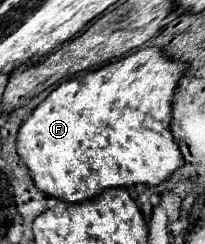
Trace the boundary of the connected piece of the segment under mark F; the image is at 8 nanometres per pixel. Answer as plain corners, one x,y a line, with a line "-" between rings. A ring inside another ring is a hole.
146,48
126,58
114,60
94,72
62,82
20,126
16,140
18,156
30,170
36,188
46,196
54,196
64,202
76,204
98,196
106,188
130,188
136,184
158,186
166,178
170,178
178,168
184,166
178,144
174,142
168,128
172,114
172,98
178,88
178,80
184,72
184,62
168,60
164,52
160,52
160,48
-
146,116
158,120
164,126
162,132
146,128

